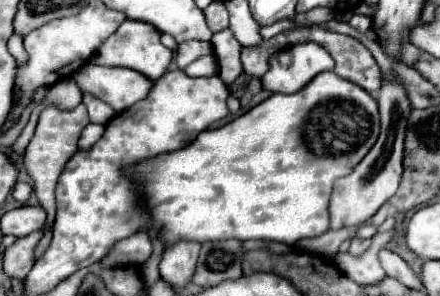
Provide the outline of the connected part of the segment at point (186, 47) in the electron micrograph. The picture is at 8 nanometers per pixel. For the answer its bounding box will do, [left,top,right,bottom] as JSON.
[175,40,211,68]

